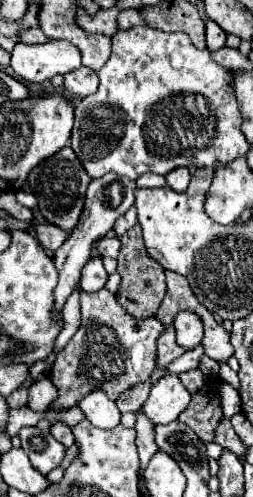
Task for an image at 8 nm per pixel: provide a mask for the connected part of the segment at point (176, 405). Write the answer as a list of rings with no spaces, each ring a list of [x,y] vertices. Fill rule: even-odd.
[[[170,373],[162,377],[158,383],[154,383],[148,401],[144,403],[144,413],[150,417],[152,423],[172,423],[178,419],[182,411],[186,411],[192,395],[190,391],[180,383],[180,377],[176,373]]]

